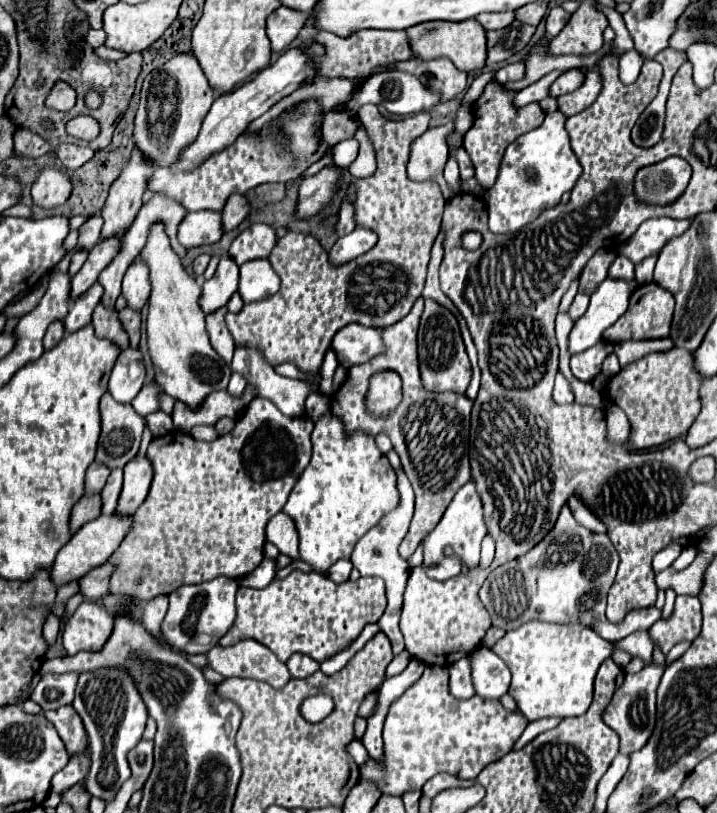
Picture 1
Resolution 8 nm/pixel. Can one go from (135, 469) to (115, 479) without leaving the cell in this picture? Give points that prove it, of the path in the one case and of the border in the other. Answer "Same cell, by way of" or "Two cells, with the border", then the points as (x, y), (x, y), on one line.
Two cells, with the border (115, 513), (118, 498), (123, 486), (123, 469)

